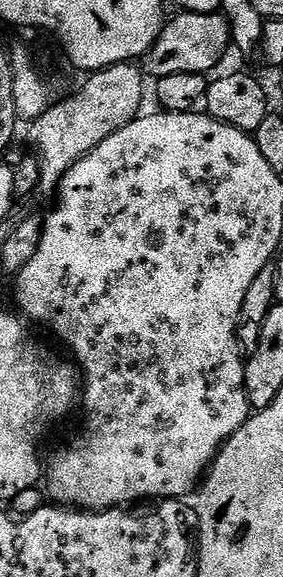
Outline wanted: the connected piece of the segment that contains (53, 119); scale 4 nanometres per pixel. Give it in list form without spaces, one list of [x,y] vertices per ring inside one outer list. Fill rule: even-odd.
[[[134,62],[106,67],[103,71],[94,72],[88,79],[91,80],[76,95],[68,99],[60,98],[44,115],[30,124],[31,143],[39,154],[39,187],[43,191],[54,192],[63,180],[64,173],[74,163],[97,149],[105,137],[140,118],[144,110],[145,75]]]

